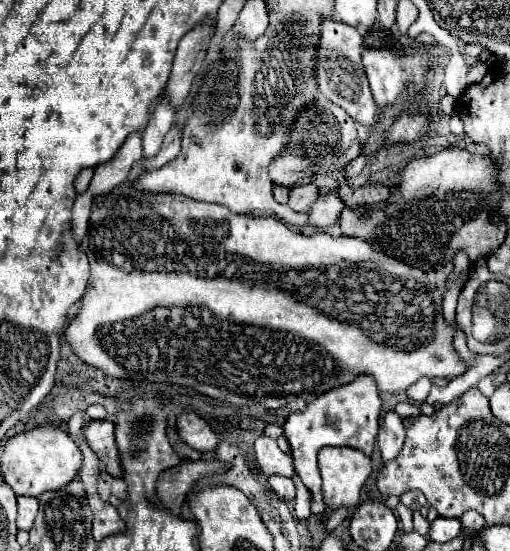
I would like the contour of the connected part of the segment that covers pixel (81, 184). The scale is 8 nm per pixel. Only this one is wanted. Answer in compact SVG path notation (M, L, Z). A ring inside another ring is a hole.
M85 168L79 173L79 177L75 179L75 191L77 193L82 193L87 190L93 174L94 170L92 168Z

